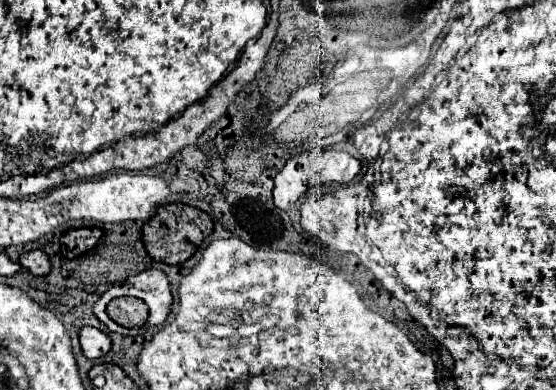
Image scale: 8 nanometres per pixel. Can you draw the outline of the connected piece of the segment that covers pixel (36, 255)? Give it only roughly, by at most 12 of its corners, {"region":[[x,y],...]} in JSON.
{"region":[[42,250],[22,254],[20,264],[34,276],[50,272]]}

